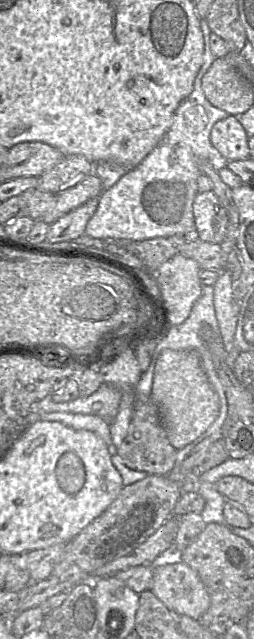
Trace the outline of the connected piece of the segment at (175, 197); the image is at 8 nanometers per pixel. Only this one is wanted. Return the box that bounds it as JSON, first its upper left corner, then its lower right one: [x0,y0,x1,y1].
[85,19,229,242]

